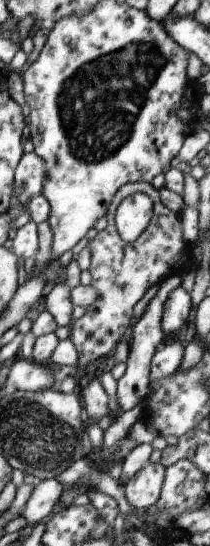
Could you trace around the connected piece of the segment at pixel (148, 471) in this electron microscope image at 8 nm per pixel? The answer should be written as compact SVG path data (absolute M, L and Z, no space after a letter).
M160 463L143 465L125 483L125 498L132 508L144 511L153 506L158 499L165 467Z

